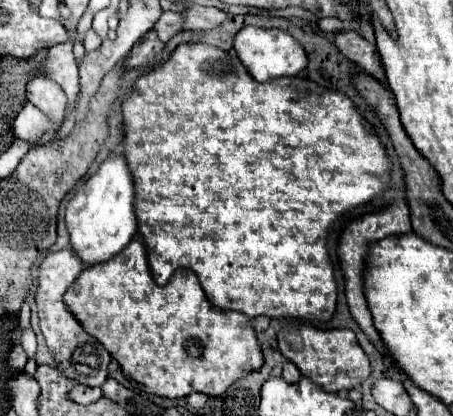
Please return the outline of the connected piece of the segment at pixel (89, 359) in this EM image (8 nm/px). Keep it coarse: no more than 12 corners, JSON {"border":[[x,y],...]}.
{"border":[[70,250],[48,254],[34,302],[58,370],[102,386],[112,356],[62,302],[84,270]]}

